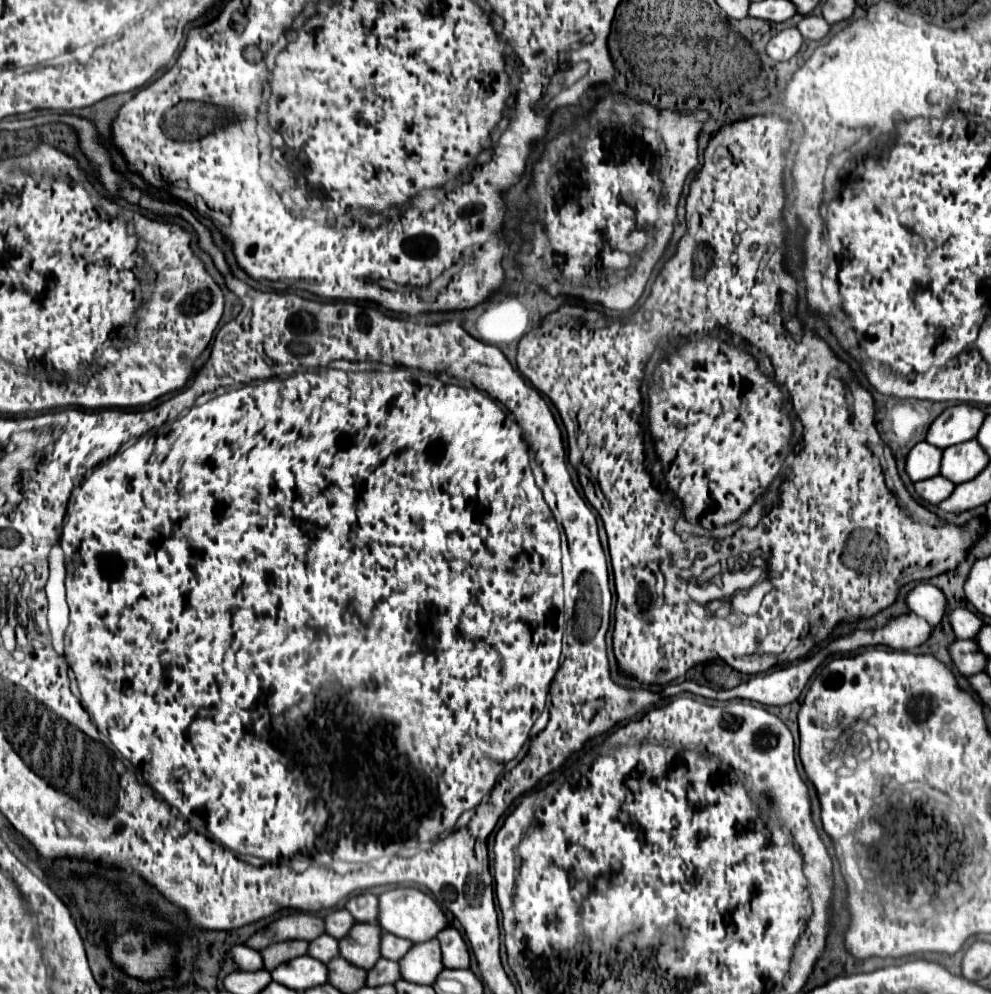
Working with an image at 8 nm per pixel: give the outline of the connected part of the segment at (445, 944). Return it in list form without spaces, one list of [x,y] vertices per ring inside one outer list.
[[[446,928],[438,934],[442,946],[442,958],[446,968],[468,968],[470,966],[470,952],[456,928]]]

